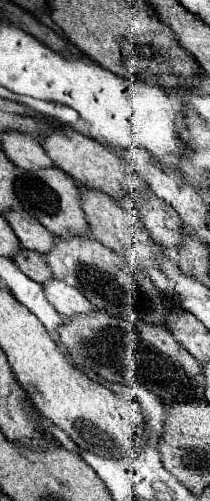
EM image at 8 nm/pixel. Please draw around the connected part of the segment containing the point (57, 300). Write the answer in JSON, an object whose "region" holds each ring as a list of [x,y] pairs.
{"region":[[[51,279],[49,283],[43,285],[43,289],[45,289],[49,303],[65,317],[91,313],[95,309],[75,287],[69,287],[67,283],[59,279]]]}

